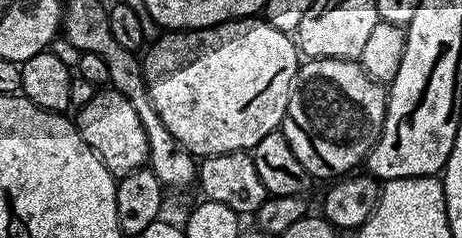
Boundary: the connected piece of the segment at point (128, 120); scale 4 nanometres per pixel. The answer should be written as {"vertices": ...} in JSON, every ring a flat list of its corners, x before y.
{"vertices":[[111,87,101,88,92,96,90,103,79,106,77,113,80,114,74,117,76,130,100,156,113,177,122,178,148,165,146,130,142,127,142,119,138,119,138,111,134,111,134,103,130,103,126,95]]}

